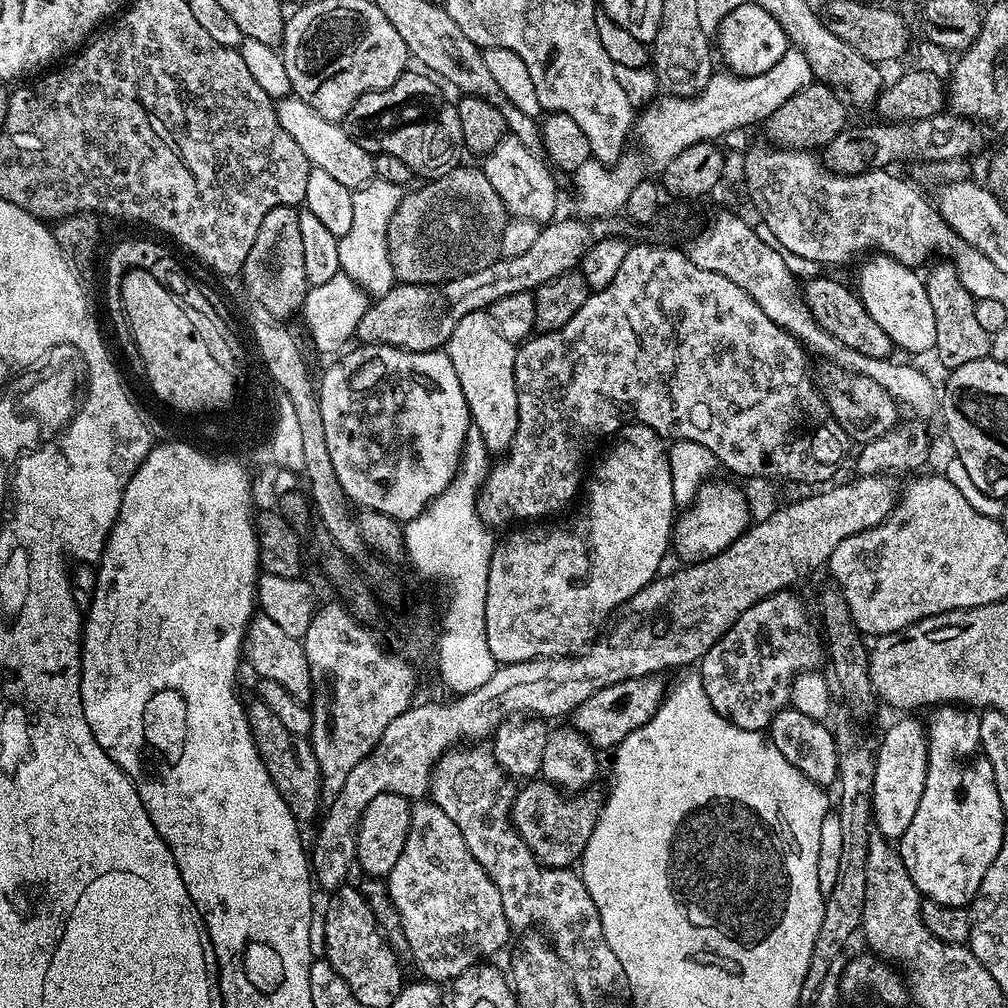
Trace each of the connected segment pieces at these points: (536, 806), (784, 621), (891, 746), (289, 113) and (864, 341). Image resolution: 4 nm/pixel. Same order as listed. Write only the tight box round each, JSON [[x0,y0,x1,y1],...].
[[512,778,602,868],[698,590,825,732],[872,720,928,842],[275,95,376,190],[802,276,893,360]]

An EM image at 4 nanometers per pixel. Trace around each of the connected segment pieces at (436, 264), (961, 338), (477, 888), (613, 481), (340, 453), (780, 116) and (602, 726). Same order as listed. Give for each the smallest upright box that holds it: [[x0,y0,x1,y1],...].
[[388,166,510,284],[923,262,992,370],[386,798,510,982],[486,422,678,665],[322,344,470,522],[766,82,849,150],[570,675,666,750]]

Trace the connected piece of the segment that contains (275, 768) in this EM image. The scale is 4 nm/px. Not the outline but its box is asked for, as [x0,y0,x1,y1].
[247,698,322,822]

